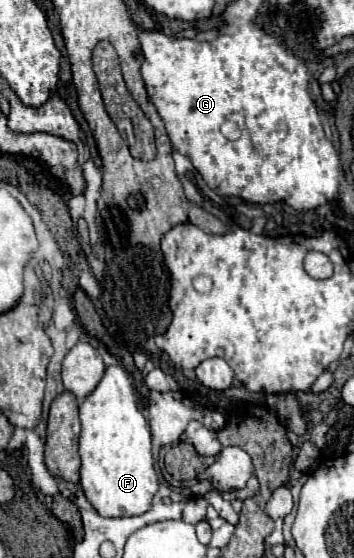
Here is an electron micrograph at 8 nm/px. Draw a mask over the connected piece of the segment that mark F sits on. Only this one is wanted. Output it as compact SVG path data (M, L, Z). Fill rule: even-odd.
M108 366L104 378L96 390L80 404L80 486L94 510L104 518L140 516L152 508L152 500L158 494L158 476L152 458L152 434L148 422L137 404L137 396L128 372L122 366Z

